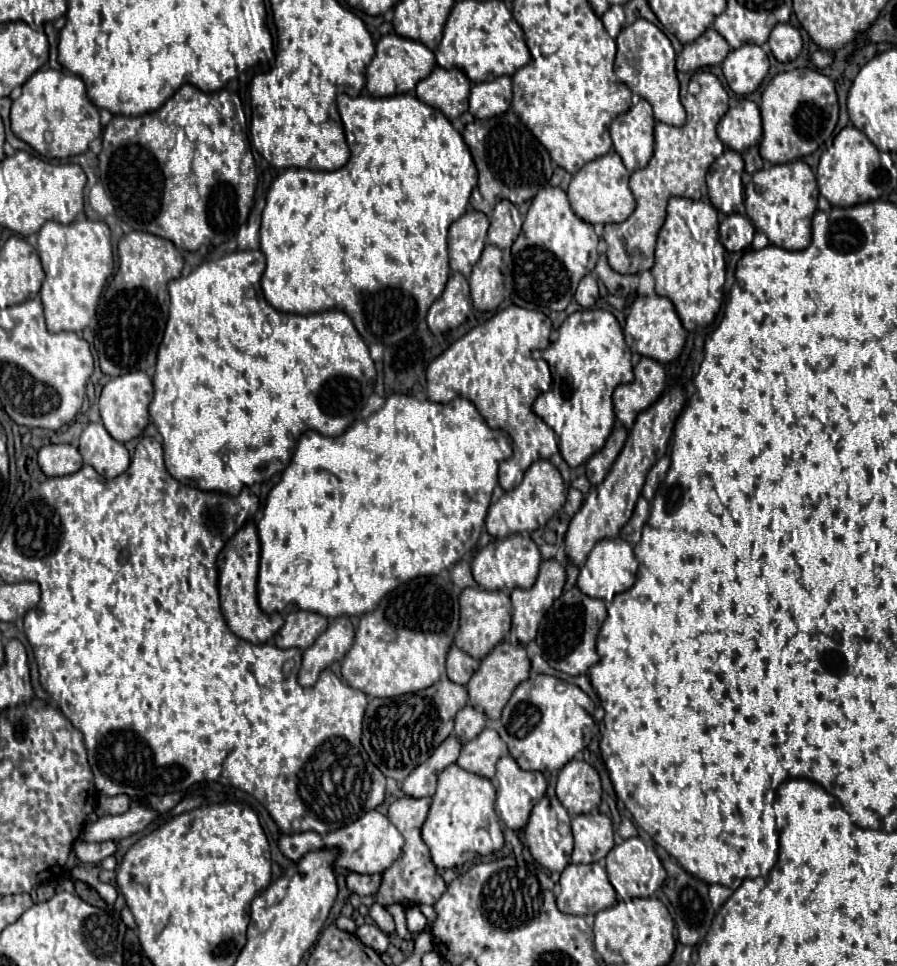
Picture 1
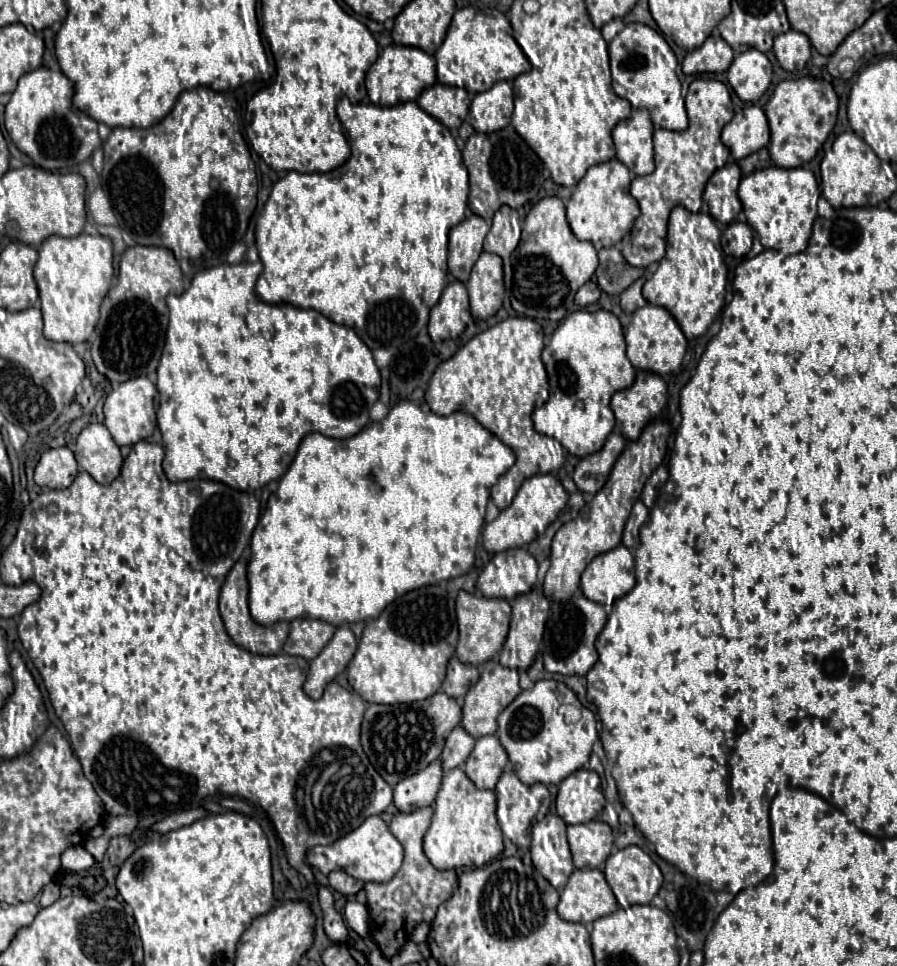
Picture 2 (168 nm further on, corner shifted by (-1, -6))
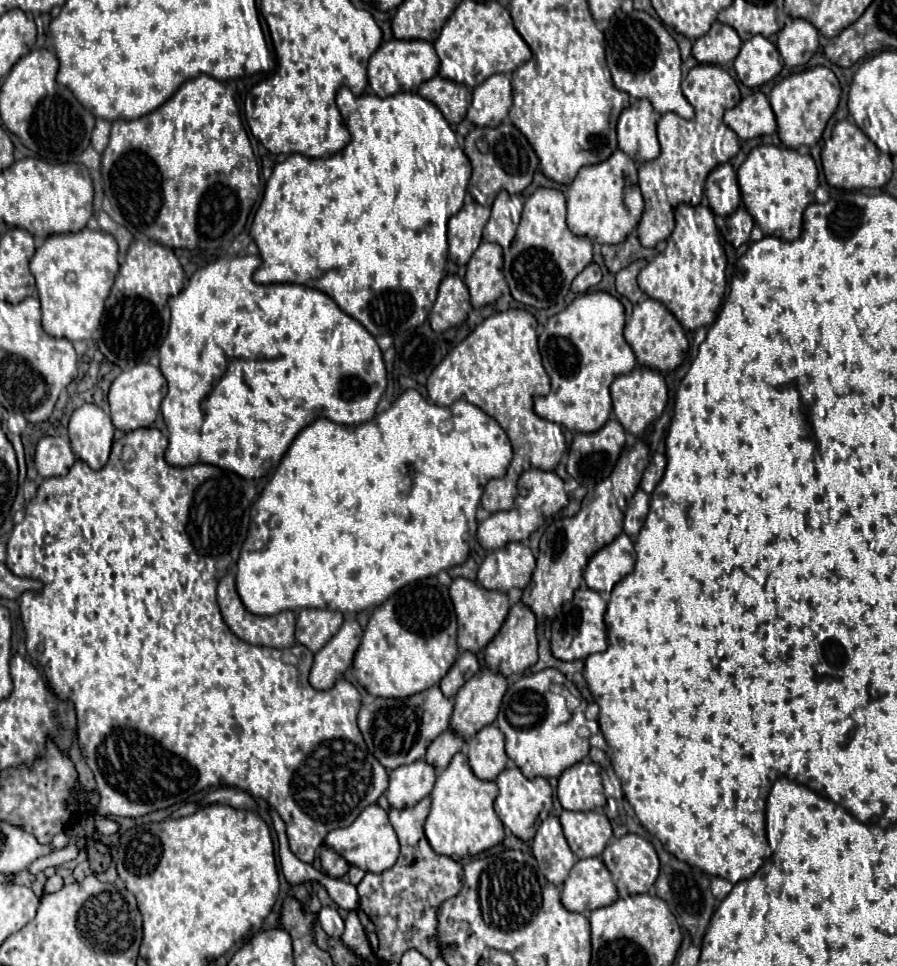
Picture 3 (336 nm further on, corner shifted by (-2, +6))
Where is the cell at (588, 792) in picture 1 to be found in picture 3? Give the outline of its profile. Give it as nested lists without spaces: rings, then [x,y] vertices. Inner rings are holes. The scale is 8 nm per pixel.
[[[580,761],[558,779],[558,799],[568,811],[592,811],[606,805],[600,773],[592,775],[590,765]]]

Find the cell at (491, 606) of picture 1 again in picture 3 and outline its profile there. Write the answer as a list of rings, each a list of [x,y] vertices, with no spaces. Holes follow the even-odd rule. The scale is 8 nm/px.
[[[460,577],[460,579],[454,579],[450,585],[450,599],[454,603],[454,611],[458,619],[458,647],[470,653],[482,651],[490,643],[490,639],[500,631],[508,615],[508,609],[510,609],[508,595],[500,591],[488,591],[482,585]]]

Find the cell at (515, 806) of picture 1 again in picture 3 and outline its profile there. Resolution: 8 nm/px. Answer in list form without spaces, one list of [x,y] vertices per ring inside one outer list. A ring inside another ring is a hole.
[[[508,767],[504,769],[498,779],[496,785],[500,789],[496,803],[494,803],[494,811],[498,813],[500,821],[504,823],[504,827],[508,827],[518,839],[522,841],[530,841],[536,833],[536,825],[538,825],[538,817],[540,811],[544,809],[544,801],[550,801],[552,797],[552,789],[548,785],[548,781],[544,777],[534,777],[534,779],[526,779],[522,775],[522,771],[518,767]]]

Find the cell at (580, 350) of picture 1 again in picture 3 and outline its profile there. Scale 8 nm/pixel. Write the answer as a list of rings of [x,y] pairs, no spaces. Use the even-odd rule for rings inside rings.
[[[590,291],[576,297],[562,313],[548,319],[538,347],[552,389],[534,401],[534,411],[570,431],[594,433],[612,413],[610,383],[636,365],[630,345],[624,341],[624,305],[606,291]]]

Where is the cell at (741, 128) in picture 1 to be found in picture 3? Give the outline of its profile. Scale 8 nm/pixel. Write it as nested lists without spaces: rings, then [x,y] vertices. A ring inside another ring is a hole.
[[[762,91],[744,97],[736,107],[728,109],[724,123],[740,137],[754,139],[762,135],[772,135],[776,131],[774,111]]]

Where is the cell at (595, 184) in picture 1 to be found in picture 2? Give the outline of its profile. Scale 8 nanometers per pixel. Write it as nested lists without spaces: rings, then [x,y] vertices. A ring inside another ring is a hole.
[[[611,159],[599,165],[593,165],[585,177],[573,187],[573,193],[567,201],[567,221],[581,241],[603,241],[605,245],[619,243],[623,235],[633,227],[633,221],[639,217],[639,205],[629,195],[631,171],[619,161]]]

